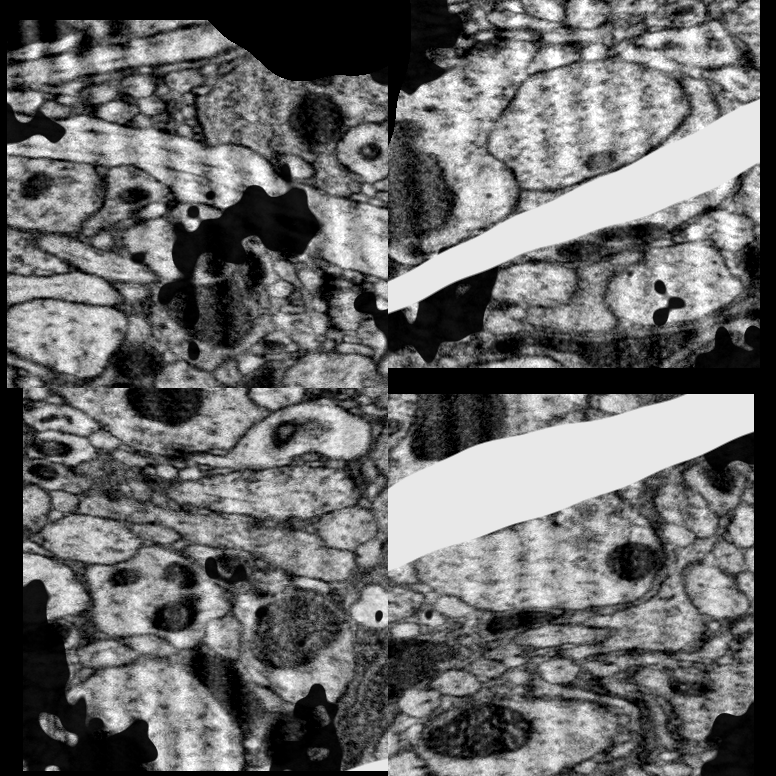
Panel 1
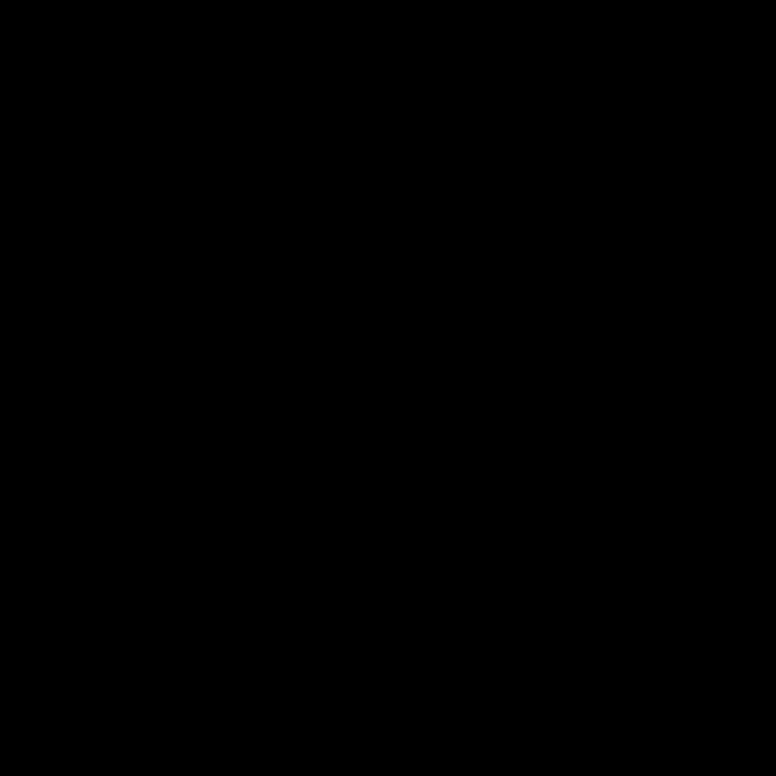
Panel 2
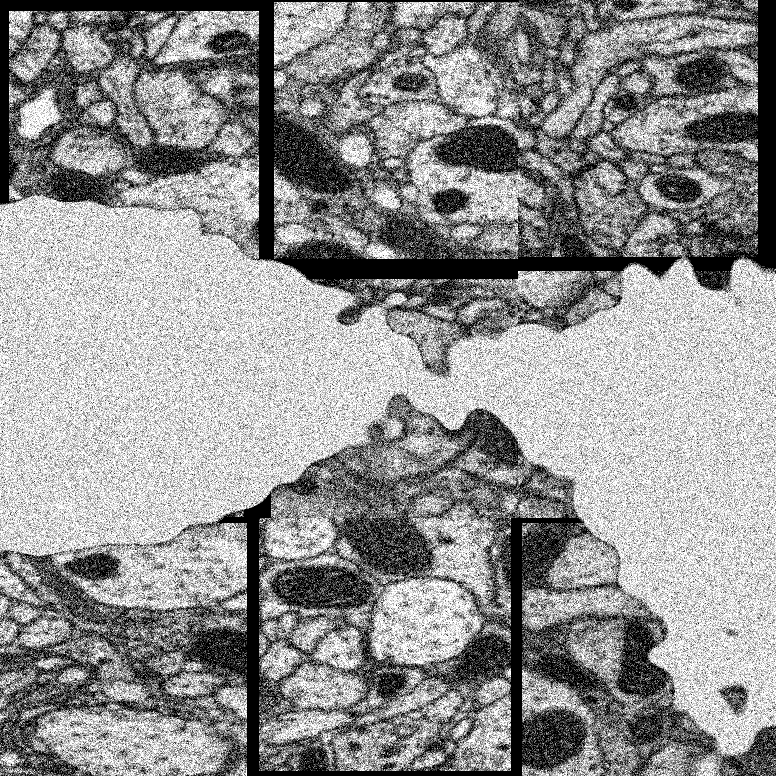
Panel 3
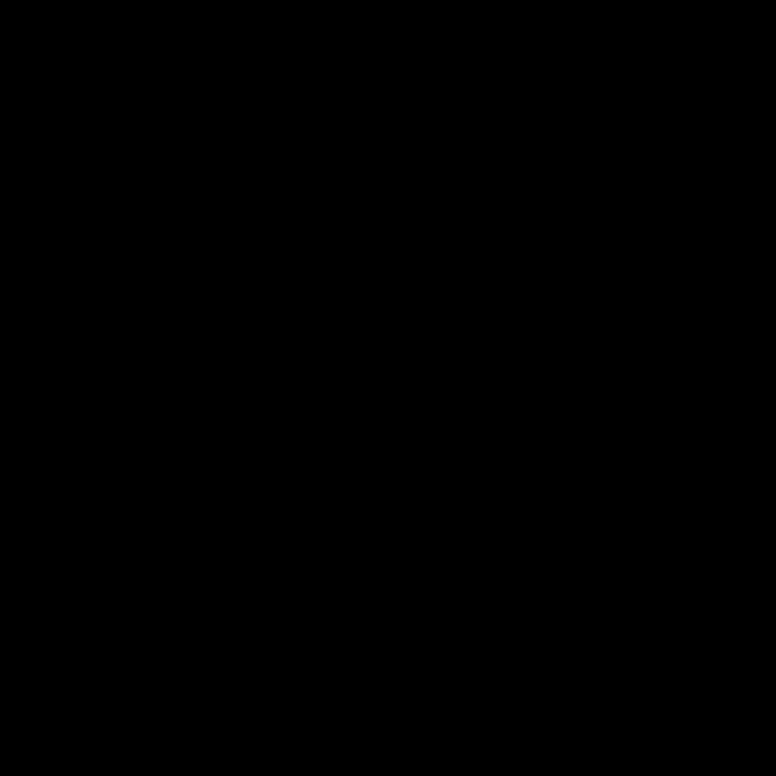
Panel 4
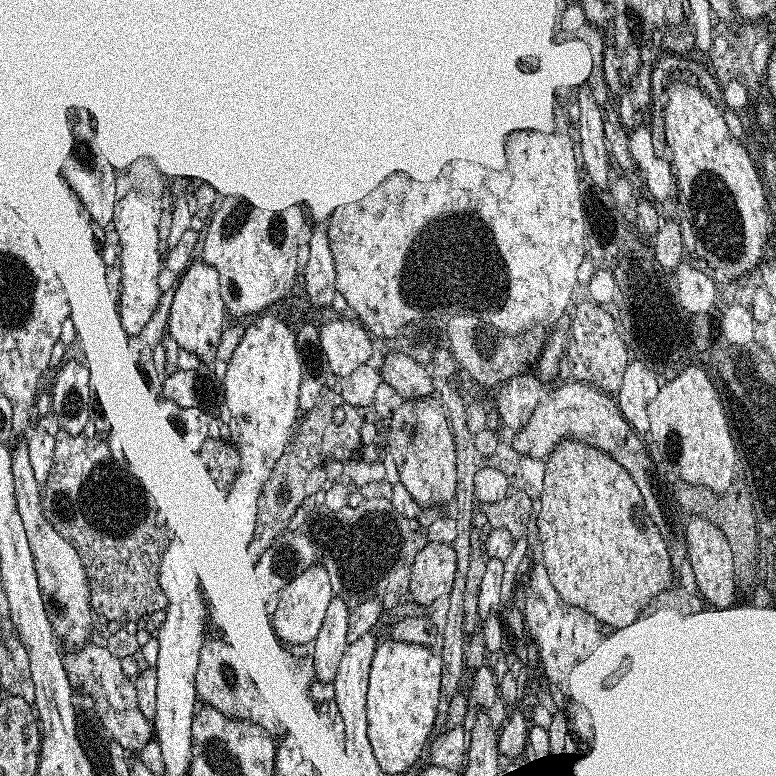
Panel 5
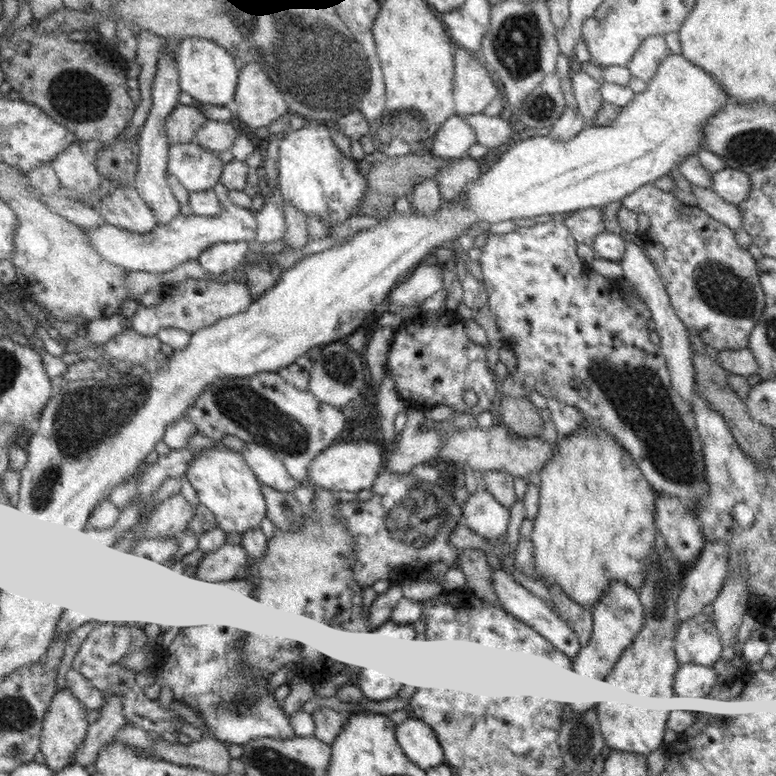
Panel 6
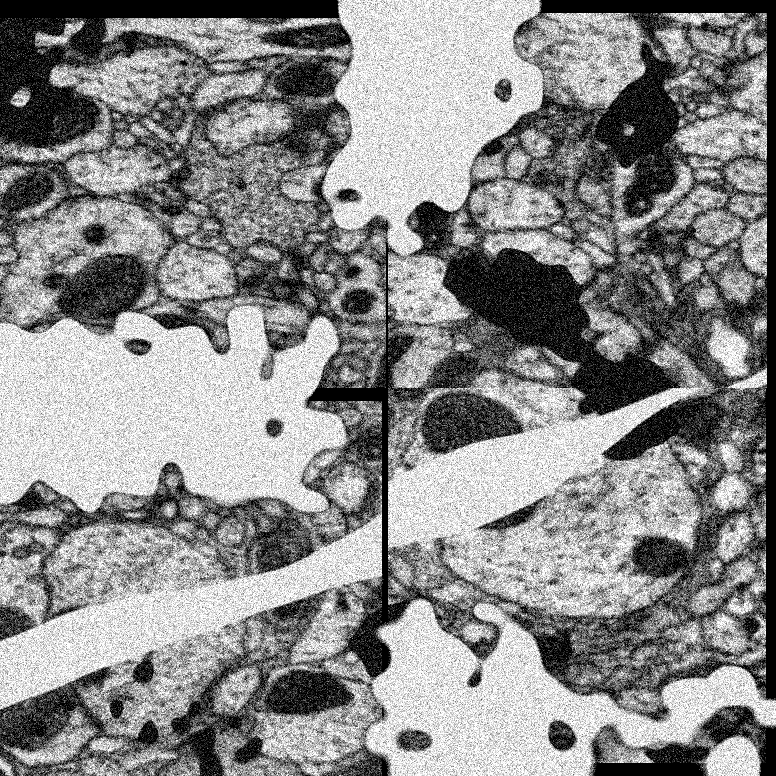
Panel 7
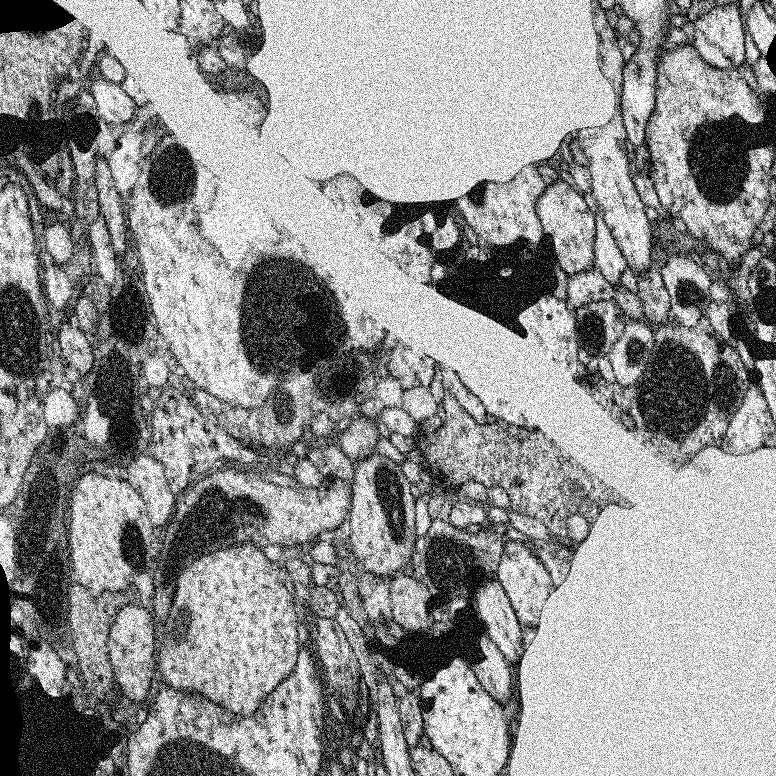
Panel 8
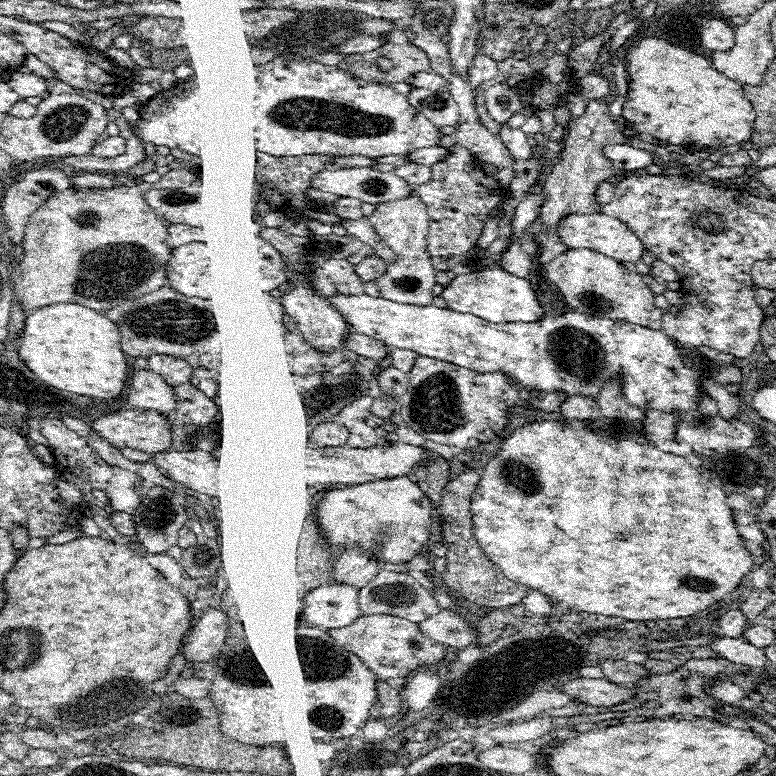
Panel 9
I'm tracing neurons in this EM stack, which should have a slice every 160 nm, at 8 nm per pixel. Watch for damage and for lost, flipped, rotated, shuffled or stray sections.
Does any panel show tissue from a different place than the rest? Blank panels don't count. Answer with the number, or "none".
6

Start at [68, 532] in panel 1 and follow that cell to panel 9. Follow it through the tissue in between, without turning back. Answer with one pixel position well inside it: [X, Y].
[610, 237]

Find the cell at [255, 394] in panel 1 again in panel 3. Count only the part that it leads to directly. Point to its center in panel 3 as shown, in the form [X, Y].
[544, 277]

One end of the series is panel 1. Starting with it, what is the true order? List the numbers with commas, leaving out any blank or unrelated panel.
1, 5, 8, 7, 3, 9

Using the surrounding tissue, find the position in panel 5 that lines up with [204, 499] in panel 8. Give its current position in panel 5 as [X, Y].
[595, 412]

